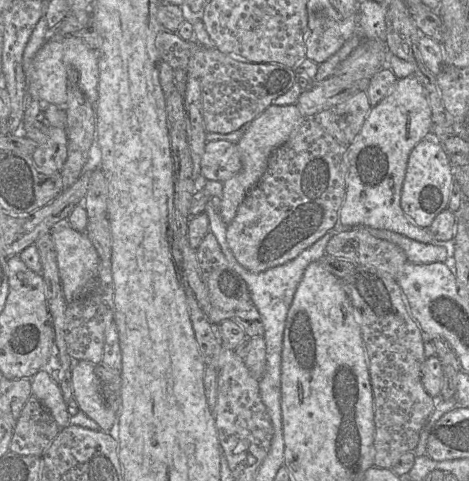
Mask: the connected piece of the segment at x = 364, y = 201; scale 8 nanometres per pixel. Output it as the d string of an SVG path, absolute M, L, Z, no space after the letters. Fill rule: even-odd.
M414 75L397 79L390 92L378 104L371 107L360 132L347 146L346 191L339 215L339 226L386 229L419 242L436 243L428 228L417 226L406 216L400 204L410 152L426 138L432 126L431 107L420 82Z

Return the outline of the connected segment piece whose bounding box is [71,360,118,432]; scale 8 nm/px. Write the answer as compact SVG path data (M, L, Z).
M85 360L75 361L71 372L73 397L80 411L97 422L100 430L109 432L117 421L115 413L104 402L96 365Z

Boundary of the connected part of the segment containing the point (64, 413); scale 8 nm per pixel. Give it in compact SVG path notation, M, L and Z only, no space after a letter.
M45 370L38 371L31 378L32 395L52 415L59 427L65 428L69 424L71 415L67 410L67 403L63 399L60 384L56 384Z

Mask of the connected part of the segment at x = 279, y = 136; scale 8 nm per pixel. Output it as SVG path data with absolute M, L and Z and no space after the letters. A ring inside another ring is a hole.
M296 103L284 106L272 104L247 125L244 134L236 143L241 154L242 169L237 175L223 182L218 214L224 223L228 225L233 220L239 205L263 176L270 155L288 140L304 119Z

